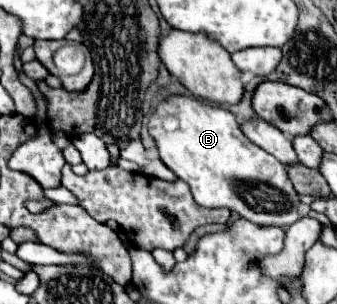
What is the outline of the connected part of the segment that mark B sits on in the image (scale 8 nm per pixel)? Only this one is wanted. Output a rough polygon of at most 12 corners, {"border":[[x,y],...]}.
{"border":[[172,95],[148,129],[202,207],[302,219],[286,165],[228,109]]}

